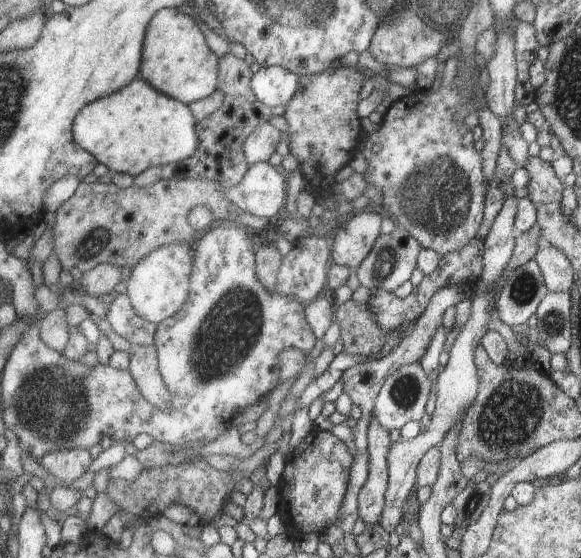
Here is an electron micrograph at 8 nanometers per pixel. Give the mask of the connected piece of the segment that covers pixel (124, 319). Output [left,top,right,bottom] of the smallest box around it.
[105,288,157,346]

